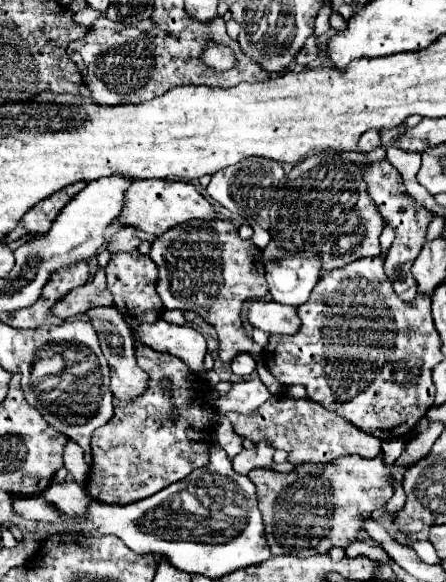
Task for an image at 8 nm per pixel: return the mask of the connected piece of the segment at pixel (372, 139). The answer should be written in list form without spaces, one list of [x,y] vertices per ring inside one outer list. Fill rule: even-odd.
[[[367,131],[367,133],[361,135],[361,139],[359,139],[359,147],[361,147],[361,151],[365,151],[365,153],[373,151],[373,149],[379,147],[379,145],[381,145],[379,131]]]

